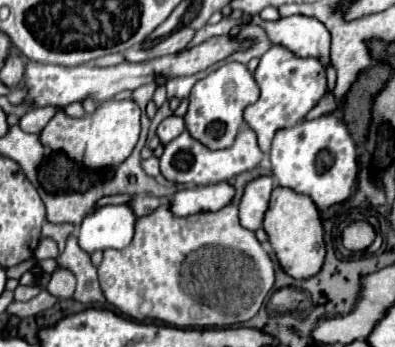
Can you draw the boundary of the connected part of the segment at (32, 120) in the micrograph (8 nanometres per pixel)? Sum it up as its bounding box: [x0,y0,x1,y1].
[19,107,55,133]

